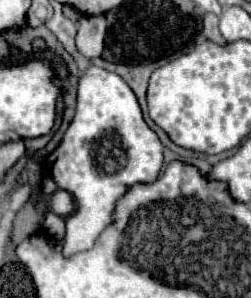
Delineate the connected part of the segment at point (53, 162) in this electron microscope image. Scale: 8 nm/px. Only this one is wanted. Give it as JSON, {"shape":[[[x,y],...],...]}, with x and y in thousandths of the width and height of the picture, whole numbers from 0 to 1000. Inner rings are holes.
{"shape":[[[363,218],[307,279],[299,393],[235,480],[195,520],[171,648],[267,634],[307,674],[307,708],[267,735],[251,849],[291,856],[363,836],[394,782],[442,748],[458,674],[538,607],[618,607],[649,560],[649,487],[625,446],[578,413],[530,299],[426,232]]]}

